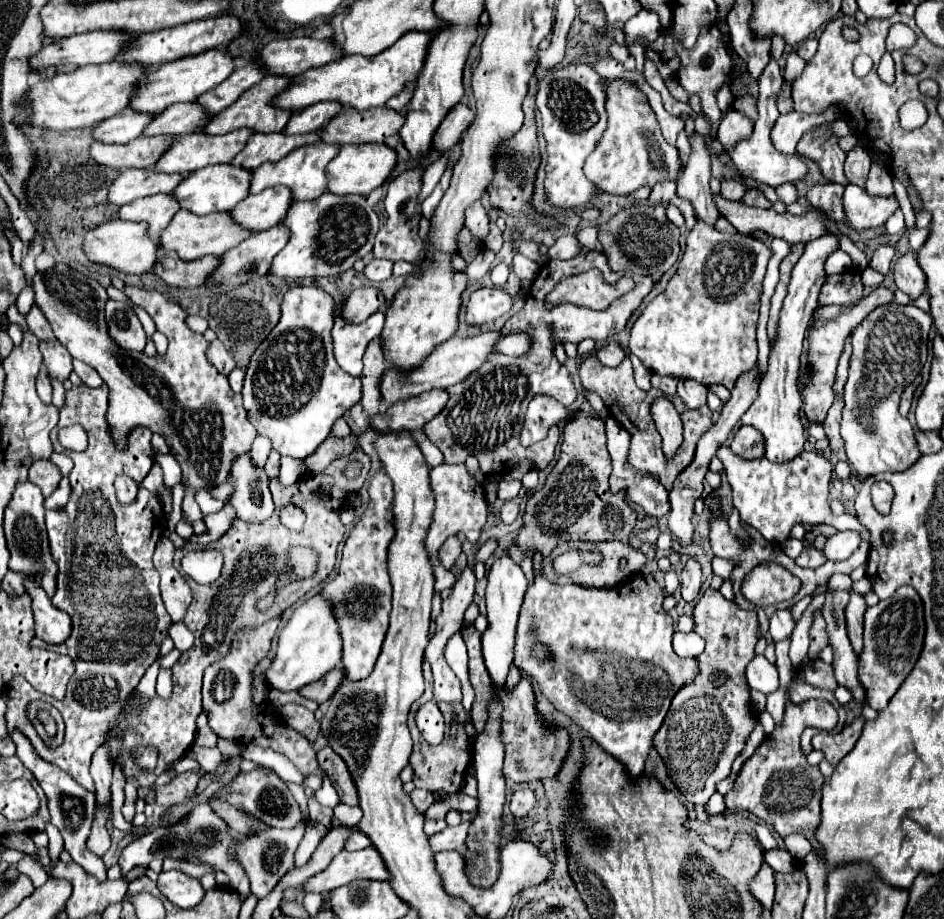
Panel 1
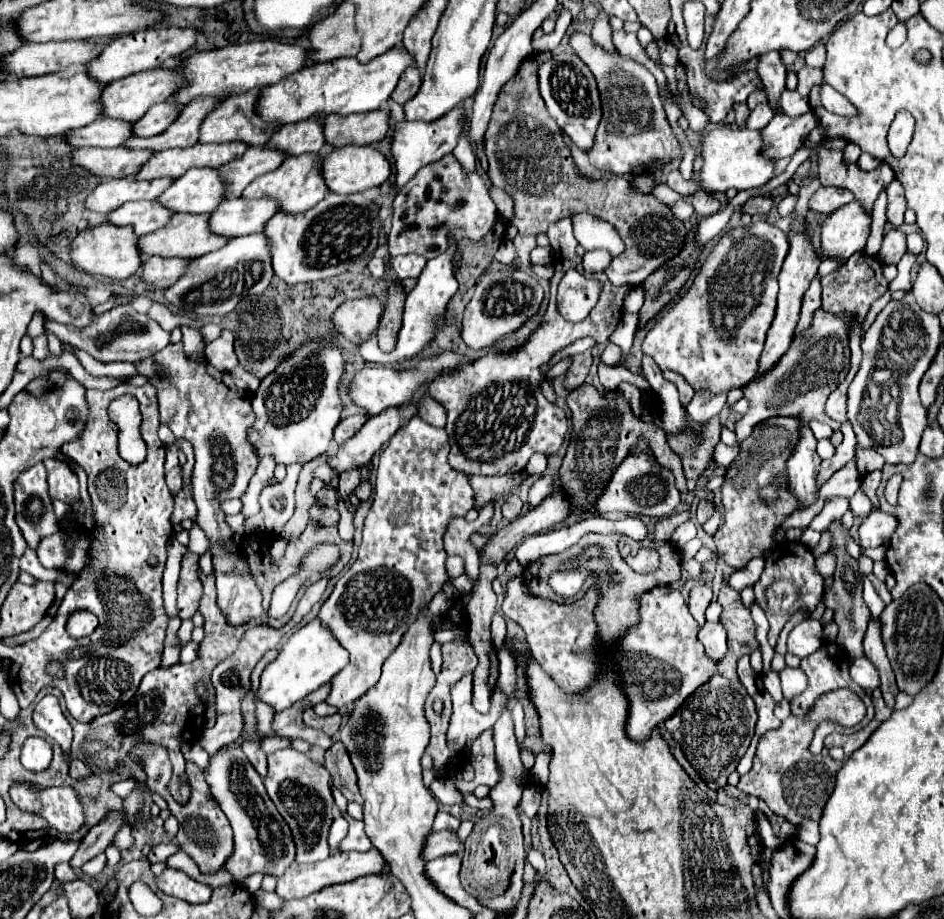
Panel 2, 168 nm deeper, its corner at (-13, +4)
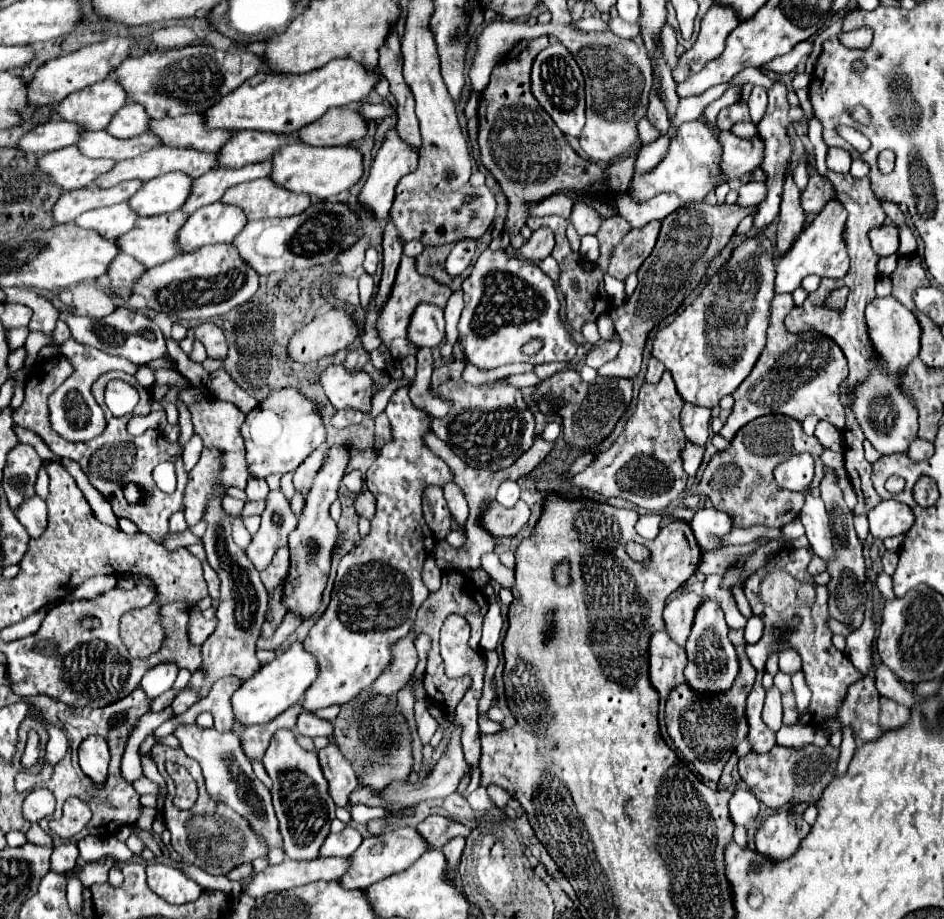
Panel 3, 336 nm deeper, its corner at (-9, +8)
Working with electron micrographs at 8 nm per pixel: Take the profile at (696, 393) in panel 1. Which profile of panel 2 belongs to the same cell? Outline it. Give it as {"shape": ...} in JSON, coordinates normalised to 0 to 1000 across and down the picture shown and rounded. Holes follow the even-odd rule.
{"shape":[[[736,428],[732,439],[726,443],[734,458],[749,460],[755,452],[762,452],[762,447],[770,439],[770,428]]]}

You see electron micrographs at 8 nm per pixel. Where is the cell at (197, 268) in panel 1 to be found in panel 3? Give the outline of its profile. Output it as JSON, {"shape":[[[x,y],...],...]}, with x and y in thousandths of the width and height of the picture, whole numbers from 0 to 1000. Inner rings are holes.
{"shape":[[[124,275],[124,280],[120,282],[120,286],[115,288],[115,306],[118,312],[139,312],[141,306],[154,295],[154,291],[145,284],[141,284],[141,280],[132,277],[132,275]]]}

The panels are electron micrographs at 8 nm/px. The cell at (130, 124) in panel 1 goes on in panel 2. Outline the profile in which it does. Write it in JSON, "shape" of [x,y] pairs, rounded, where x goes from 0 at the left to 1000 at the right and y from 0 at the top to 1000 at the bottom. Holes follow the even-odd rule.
{"shape":[[[107,127],[86,140],[73,143],[71,151],[77,160],[126,160],[141,149],[141,134]]]}

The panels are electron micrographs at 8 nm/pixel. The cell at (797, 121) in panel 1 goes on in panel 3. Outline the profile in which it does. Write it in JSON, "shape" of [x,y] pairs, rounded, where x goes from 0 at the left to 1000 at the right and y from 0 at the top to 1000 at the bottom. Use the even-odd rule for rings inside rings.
{"shape":[[[762,145],[764,149],[764,188],[768,188],[768,197],[785,195],[789,188],[798,186],[808,171],[808,153],[800,151],[783,151],[776,145]]]}

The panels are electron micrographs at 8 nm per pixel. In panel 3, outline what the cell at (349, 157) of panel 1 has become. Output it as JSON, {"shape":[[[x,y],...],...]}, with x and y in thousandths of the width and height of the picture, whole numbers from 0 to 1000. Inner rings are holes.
{"shape":[[[306,156],[287,171],[285,195],[310,210],[336,212],[338,217],[355,217],[361,208],[374,203],[385,190],[385,171],[374,160],[327,160]]]}

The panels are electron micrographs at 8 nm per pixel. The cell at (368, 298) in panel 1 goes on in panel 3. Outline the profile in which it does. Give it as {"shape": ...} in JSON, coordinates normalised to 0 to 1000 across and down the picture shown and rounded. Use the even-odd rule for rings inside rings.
{"shape":[[[346,336],[308,367],[304,384],[315,395],[332,395],[368,380],[378,367],[380,358],[372,341],[365,336]]]}

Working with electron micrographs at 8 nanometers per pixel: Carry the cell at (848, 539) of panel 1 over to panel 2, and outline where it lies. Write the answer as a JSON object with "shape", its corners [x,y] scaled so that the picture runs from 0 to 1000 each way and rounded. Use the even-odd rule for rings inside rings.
{"shape":[[[925,554],[908,576],[910,593],[914,597],[931,595],[931,593],[935,593],[935,589],[940,584],[944,584],[948,573],[950,573],[950,565],[946,560],[940,560],[935,556],[931,556],[931,554]]]}

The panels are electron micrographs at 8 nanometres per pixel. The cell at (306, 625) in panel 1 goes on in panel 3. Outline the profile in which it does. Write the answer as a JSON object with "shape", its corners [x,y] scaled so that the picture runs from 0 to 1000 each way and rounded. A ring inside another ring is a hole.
{"shape":[[[313,697],[302,711],[293,713],[287,721],[279,724],[268,737],[264,737],[245,758],[247,782],[255,791],[279,789],[313,767],[327,745],[336,739],[336,719],[321,706],[319,697]]]}

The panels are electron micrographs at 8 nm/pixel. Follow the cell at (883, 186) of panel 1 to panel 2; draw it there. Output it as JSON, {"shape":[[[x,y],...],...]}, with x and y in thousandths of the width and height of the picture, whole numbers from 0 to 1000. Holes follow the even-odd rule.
{"shape":[[[946,195],[942,201],[940,201],[940,214],[942,214],[942,221],[940,221],[940,238],[944,245],[957,245],[957,232],[961,227],[959,223],[959,212],[957,212],[957,206],[954,206],[954,199],[950,195]]]}

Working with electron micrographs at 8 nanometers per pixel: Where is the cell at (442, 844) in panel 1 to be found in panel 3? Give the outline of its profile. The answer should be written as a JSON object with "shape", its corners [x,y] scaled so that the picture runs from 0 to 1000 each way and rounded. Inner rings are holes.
{"shape":[[[423,900],[416,904],[404,906],[404,911],[389,911],[380,919],[380,924],[370,933],[370,937],[372,937],[370,948],[365,948],[357,961],[365,967],[387,967],[387,965],[391,965],[391,963],[395,963],[395,961],[399,961],[399,959],[404,959],[416,950],[431,946],[452,924],[454,924],[454,919],[438,900]]]}

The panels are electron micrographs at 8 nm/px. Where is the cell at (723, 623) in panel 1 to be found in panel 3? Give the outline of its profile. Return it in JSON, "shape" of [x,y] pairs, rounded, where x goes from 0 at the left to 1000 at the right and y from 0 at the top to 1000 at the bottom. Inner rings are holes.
{"shape":[[[772,687],[772,695],[776,697],[781,713],[785,717],[785,730],[776,743],[776,748],[770,754],[757,756],[753,761],[738,758],[736,752],[732,752],[726,743],[707,758],[704,767],[704,787],[707,798],[713,804],[717,817],[738,837],[738,841],[745,848],[762,850],[766,832],[774,824],[774,819],[781,815],[781,811],[791,802],[791,782],[789,782],[789,763],[798,748],[802,730],[798,728],[791,711],[789,711],[789,695],[787,687]]]}

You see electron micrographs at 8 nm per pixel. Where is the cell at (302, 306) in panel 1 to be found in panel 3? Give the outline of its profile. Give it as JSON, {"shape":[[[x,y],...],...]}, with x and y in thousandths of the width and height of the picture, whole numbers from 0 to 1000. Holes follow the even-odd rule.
{"shape":[[[313,423],[285,428],[285,432],[262,452],[255,465],[255,473],[262,489],[262,513],[266,519],[279,521],[289,515],[302,517],[313,513],[340,482],[344,482],[344,465],[338,443]]]}

